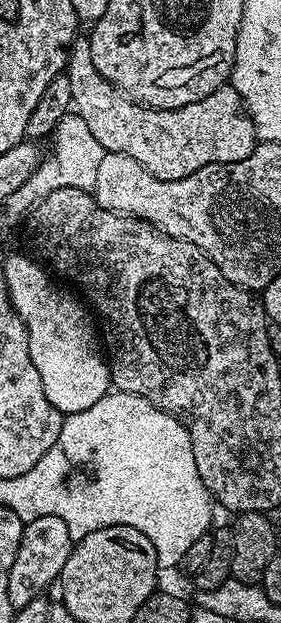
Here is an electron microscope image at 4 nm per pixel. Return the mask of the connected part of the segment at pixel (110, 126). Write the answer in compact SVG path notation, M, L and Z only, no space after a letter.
M88 37L73 39L69 60L63 71L71 80L72 109L83 118L88 131L110 154L131 156L159 180L179 180L218 162L247 160L258 144L253 121L239 92L226 84L198 102L178 110L155 110L142 106L105 80L91 60Z

